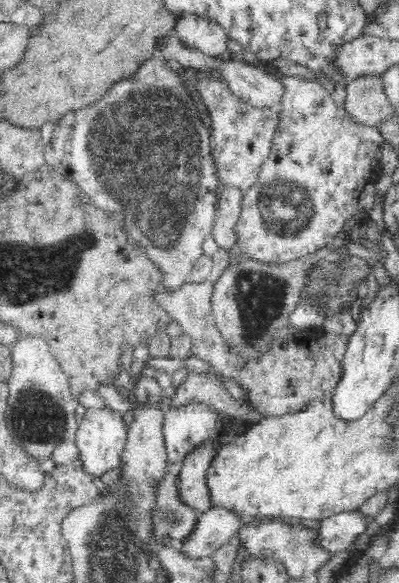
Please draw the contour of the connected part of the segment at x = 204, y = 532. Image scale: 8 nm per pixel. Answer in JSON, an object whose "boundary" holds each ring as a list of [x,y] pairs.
{"boundary":[[[215,506],[200,515],[191,537],[187,537],[187,541],[179,546],[191,558],[212,557],[217,549],[229,543],[229,539],[246,525],[237,511]]]}

